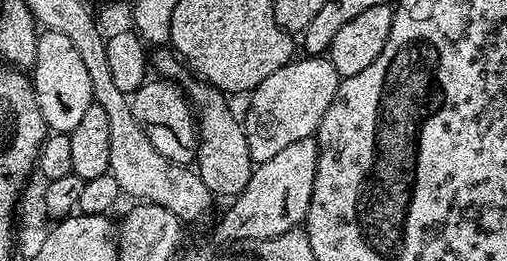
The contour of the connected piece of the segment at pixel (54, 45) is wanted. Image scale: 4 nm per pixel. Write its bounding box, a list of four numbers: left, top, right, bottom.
[31,29,94,133]

